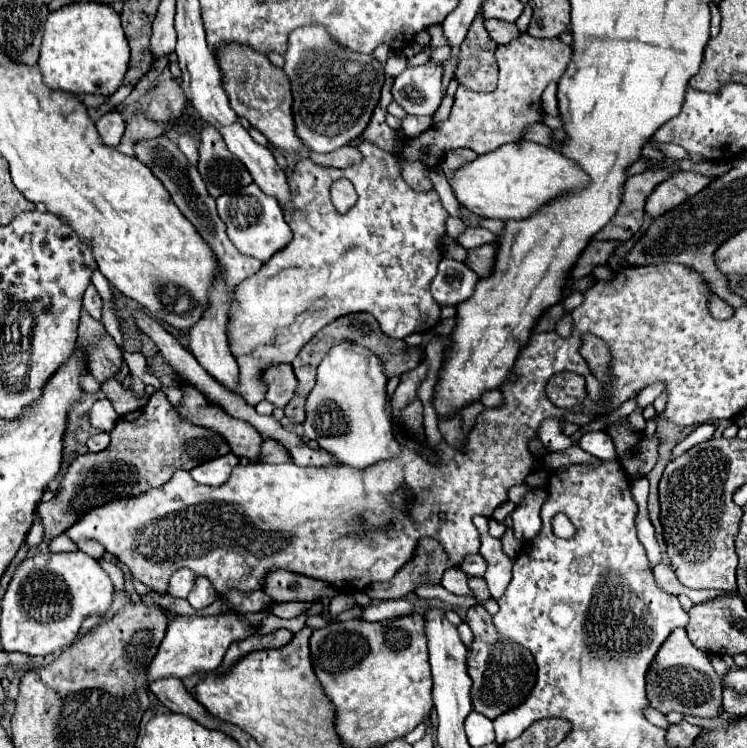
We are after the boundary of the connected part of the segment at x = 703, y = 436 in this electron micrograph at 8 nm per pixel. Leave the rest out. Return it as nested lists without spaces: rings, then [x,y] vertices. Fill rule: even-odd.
[[[704,423],[704,425],[698,425],[686,439],[682,439],[674,449],[672,449],[672,457],[678,457],[678,455],[682,455],[682,453],[686,453],[688,449],[692,449],[694,445],[698,445],[698,443],[704,443],[704,441],[710,441],[712,439],[712,435],[714,435],[714,425],[710,425],[710,423]]]

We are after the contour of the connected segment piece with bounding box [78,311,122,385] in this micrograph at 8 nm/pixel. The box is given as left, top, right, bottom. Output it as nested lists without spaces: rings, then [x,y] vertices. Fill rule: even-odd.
[[[82,311],[78,335],[78,349],[84,349],[84,353],[88,353],[88,369],[92,377],[100,385],[108,379],[114,379],[122,367],[122,351],[104,331],[104,325]]]

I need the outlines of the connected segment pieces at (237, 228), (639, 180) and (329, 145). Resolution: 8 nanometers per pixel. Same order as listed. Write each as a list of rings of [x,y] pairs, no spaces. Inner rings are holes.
[[[256,183],[240,189],[238,193],[220,195],[216,199],[216,207],[220,219],[228,227],[228,237],[236,245],[236,249],[240,249],[240,253],[244,255],[260,259],[262,263],[266,263],[276,251],[284,249],[292,239],[292,231],[284,221],[284,211],[280,209],[278,201],[264,195]]]
[[[654,169],[654,171],[644,171],[640,175],[630,177],[624,183],[622,201],[620,201],[616,215],[592,239],[596,239],[596,241],[626,241],[626,239],[630,239],[640,229],[640,225],[644,221],[646,197],[652,193],[652,189],[658,183],[662,183],[670,175],[672,173],[666,169]]]
[[[312,25],[292,33],[284,61],[284,71],[292,83],[292,95],[296,97],[292,105],[296,133],[300,133],[308,149],[330,153],[364,133],[384,85],[384,65],[378,63],[374,55],[348,53],[348,49],[340,49],[340,45],[328,41],[324,29]]]

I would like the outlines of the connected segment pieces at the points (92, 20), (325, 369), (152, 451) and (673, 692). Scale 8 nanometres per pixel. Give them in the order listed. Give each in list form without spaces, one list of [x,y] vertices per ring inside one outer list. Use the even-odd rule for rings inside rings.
[[[70,3],[52,11],[44,23],[38,67],[44,83],[74,95],[112,95],[128,71],[128,43],[120,27],[120,15],[110,5]]]
[[[344,339],[336,343],[318,365],[316,385],[306,399],[306,419],[302,423],[304,437],[318,441],[318,445],[324,451],[332,453],[342,463],[348,463],[358,469],[366,469],[376,461],[394,457],[396,453],[400,453],[400,443],[396,441],[396,435],[392,429],[394,423],[386,411],[388,409],[386,383],[388,383],[388,377],[384,373],[384,361],[380,361],[376,353],[372,353],[368,347],[354,341]]]
[[[156,389],[144,409],[122,415],[110,431],[110,443],[100,453],[78,455],[60,481],[54,499],[38,505],[38,515],[44,525],[44,539],[52,541],[70,529],[90,509],[116,499],[138,497],[144,491],[168,483],[174,471],[192,471],[210,459],[226,455],[226,441],[210,429],[186,423],[168,401],[162,389]]]
[[[682,627],[674,629],[656,653],[648,669],[646,693],[650,705],[662,713],[680,711],[694,717],[716,717],[720,715],[722,707],[722,685],[710,665],[710,659],[688,641],[688,635]]]

